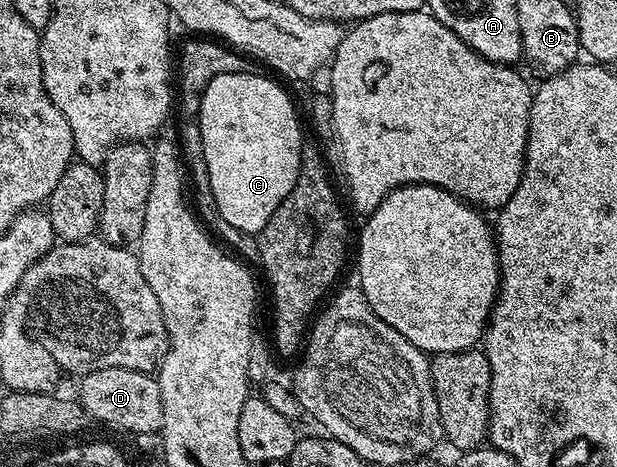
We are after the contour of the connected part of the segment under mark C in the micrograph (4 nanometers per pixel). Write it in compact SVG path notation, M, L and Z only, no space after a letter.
M230 70L217 74L217 78L205 86L199 103L199 133L205 146L205 166L209 170L209 186L217 202L217 210L221 210L221 218L225 218L229 226L237 226L237 230L252 234L262 230L265 222L273 218L277 206L281 206L283 199L293 190L299 177L305 143L290 94L278 84L278 79L259 75L258 71Z

